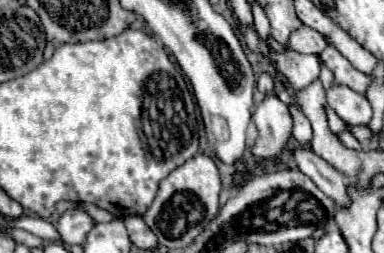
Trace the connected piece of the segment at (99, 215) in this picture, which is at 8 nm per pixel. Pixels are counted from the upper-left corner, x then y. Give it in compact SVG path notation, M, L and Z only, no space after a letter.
M84 204L84 210L94 218L94 222L110 222L110 220L116 220L114 214L106 212L106 210L100 210L98 206L94 204Z

